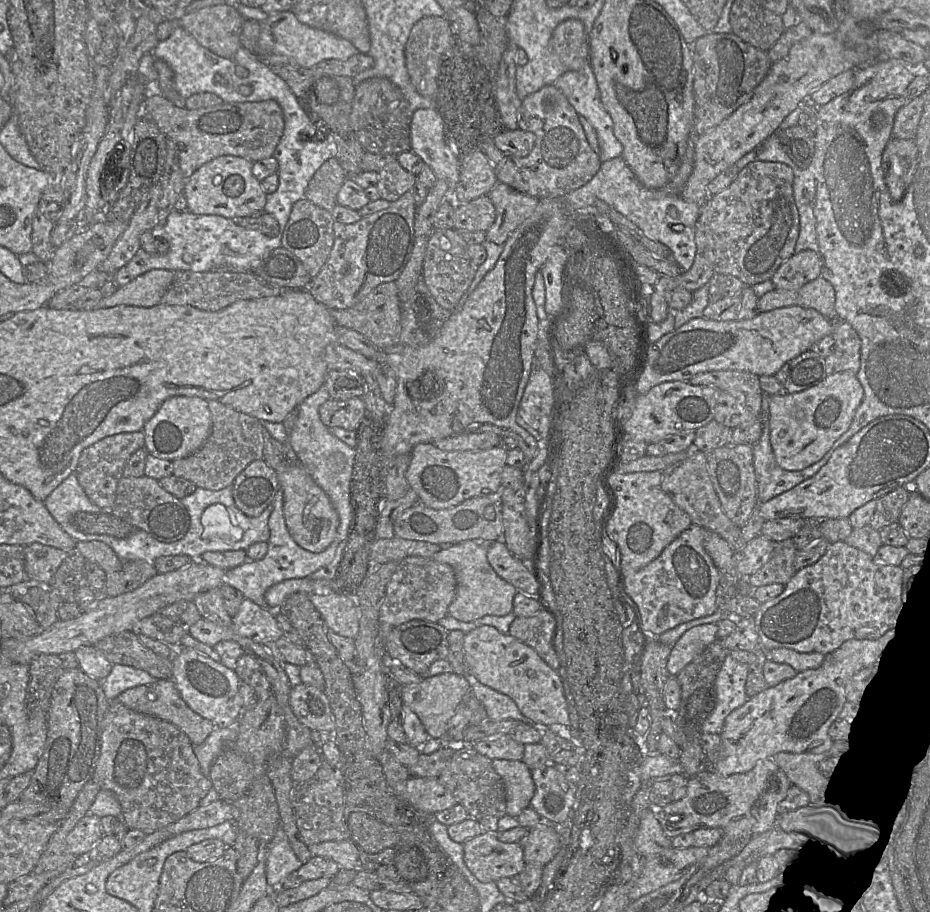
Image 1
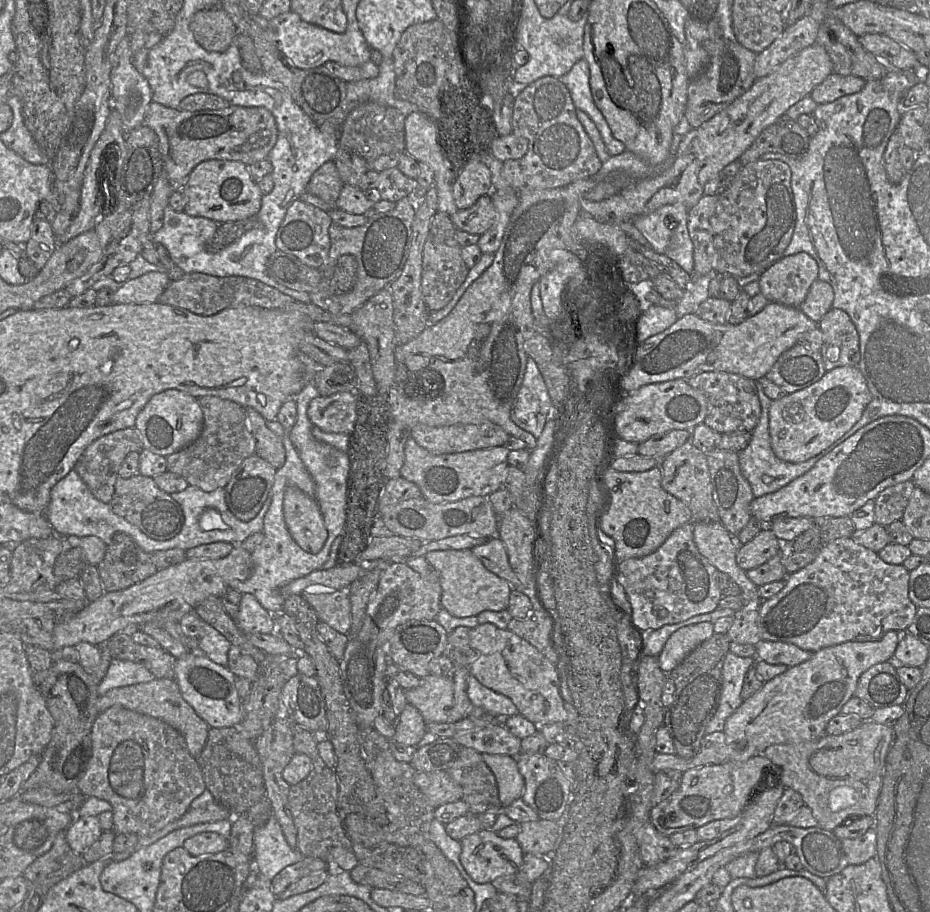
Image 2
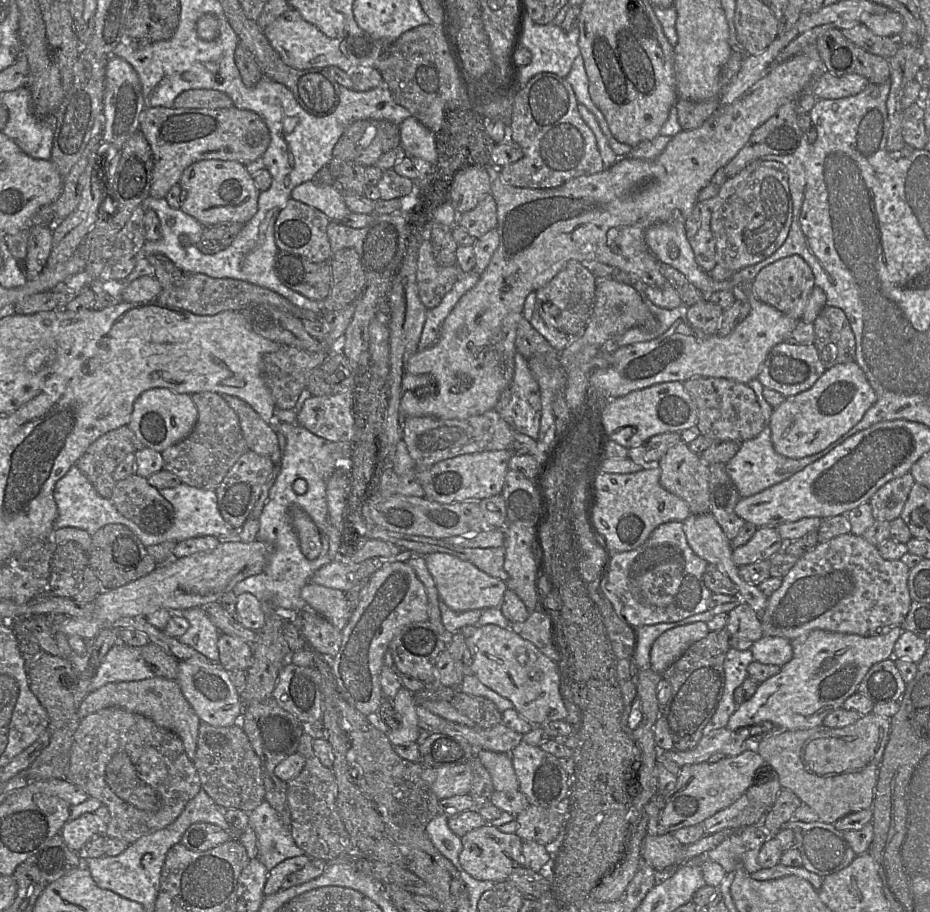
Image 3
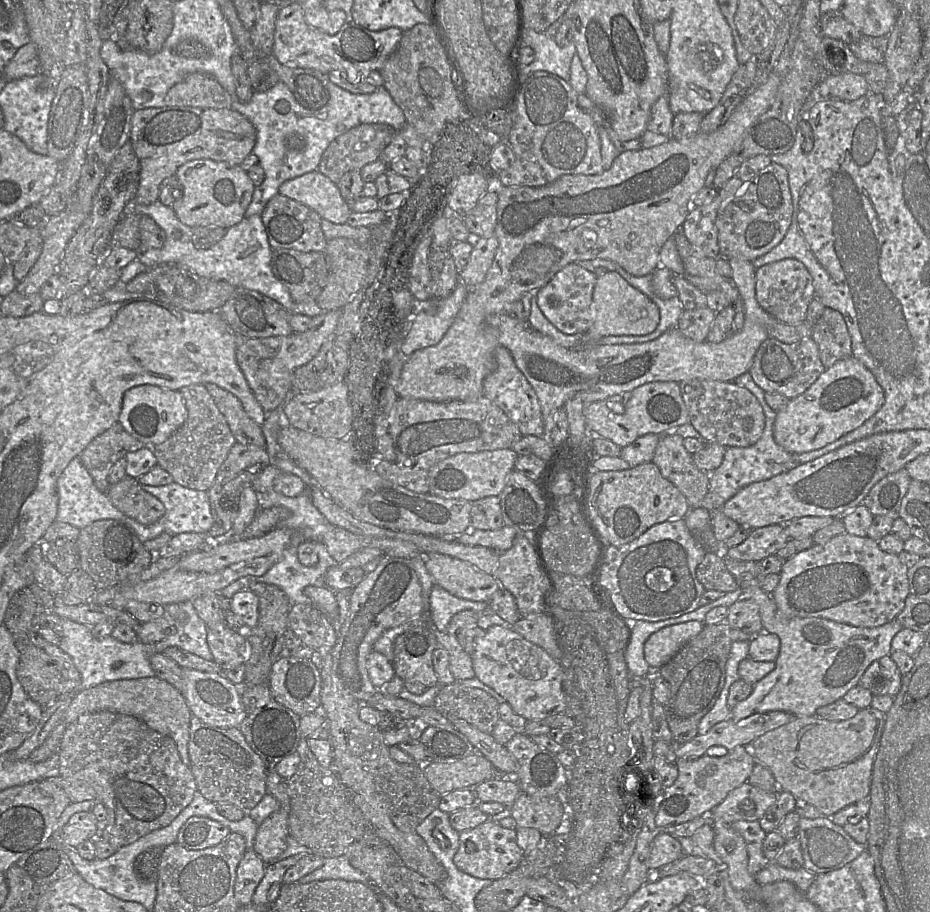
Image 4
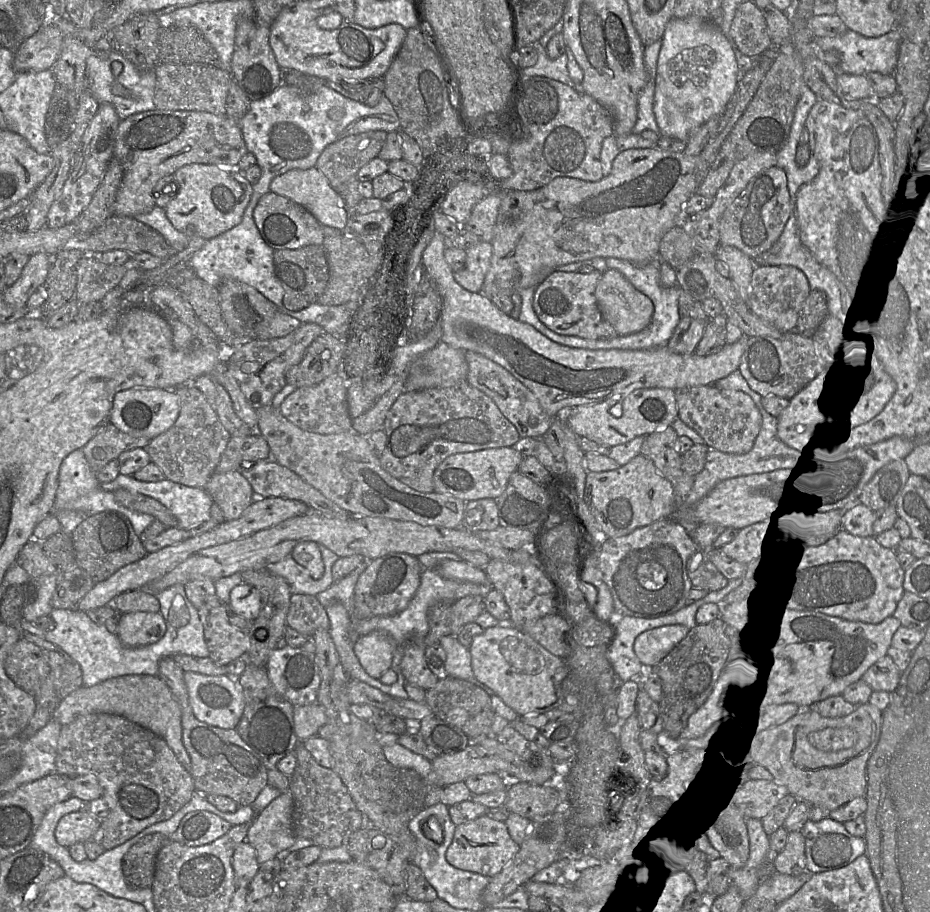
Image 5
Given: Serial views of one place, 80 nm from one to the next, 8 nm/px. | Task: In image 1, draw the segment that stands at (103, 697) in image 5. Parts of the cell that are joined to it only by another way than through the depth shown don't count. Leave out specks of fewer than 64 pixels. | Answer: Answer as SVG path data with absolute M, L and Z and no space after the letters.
M156 679L151 684L129 688L119 694L114 701L137 712L172 723L188 736L194 746L202 744L215 729L215 725L210 720L202 717L186 704L172 679Z

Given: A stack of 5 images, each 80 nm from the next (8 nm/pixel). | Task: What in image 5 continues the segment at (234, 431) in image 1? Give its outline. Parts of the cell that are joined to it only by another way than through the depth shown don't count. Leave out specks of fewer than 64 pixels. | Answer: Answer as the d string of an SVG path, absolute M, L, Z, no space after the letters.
M193 383L183 385L178 387L177 389L172 389L177 392L177 395L179 397L179 403L180 403L180 413L179 416L174 423L167 431L164 433L156 436L155 438L151 439L148 443L146 450L150 455L151 461L154 462L163 472L166 479L169 479L171 481L174 481L176 483L180 483L186 486L190 487L198 487L198 488L204 488L207 484L208 480L211 478L211 476L216 472L217 466L221 460L221 457L227 447L227 444L231 438L231 434L226 430L226 428L223 426L221 421L218 418L218 415L214 408L209 404L207 399L205 398L204 394L196 387Z

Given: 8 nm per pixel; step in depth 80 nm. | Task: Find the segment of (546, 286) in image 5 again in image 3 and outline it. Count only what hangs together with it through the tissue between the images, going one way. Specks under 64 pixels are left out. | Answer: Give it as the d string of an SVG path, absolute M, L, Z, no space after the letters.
M568 261L558 274L536 291L536 308L551 326L571 338L580 336L589 322L598 279L581 262Z

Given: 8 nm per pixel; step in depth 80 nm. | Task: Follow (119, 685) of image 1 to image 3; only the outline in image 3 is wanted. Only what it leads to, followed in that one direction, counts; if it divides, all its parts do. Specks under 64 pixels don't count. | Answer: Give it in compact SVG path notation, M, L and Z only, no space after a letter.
M121 642L115 644L95 671L89 691L95 691L108 683L153 678L155 674L143 659L139 648Z

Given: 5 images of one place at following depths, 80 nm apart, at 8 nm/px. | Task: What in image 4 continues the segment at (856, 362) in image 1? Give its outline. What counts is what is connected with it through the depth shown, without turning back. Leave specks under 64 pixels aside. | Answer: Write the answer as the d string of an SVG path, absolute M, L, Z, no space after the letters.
M826 308L814 325L811 337L816 342L825 368L852 356L851 336L842 314Z

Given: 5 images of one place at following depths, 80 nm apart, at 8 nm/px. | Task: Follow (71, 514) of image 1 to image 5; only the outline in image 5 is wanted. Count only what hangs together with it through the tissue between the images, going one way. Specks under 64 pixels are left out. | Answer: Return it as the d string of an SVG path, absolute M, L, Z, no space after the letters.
M82 448L76 449L67 455L60 466L53 511L60 510L79 511L87 516L104 511L117 511L130 520L135 532L139 536L143 533L144 525L149 526L155 519L152 515L124 507L116 501L113 492L102 489L101 483L96 478L96 472L89 465Z

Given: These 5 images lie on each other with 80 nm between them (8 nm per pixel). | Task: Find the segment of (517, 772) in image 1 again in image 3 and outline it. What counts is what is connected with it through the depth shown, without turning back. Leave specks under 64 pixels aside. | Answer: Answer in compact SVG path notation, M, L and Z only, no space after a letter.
M476 750L476 756L489 772L496 791L519 790L519 781L509 753Z

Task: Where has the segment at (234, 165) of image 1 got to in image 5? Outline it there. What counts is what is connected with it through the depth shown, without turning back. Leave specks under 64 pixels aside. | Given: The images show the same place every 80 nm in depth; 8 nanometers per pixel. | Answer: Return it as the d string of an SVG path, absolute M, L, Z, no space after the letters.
M191 163L182 166L174 173L179 186L177 195L164 208L166 216L175 229L188 237L201 237L210 240L238 225L253 194L252 185L241 170L224 168L212 164Z

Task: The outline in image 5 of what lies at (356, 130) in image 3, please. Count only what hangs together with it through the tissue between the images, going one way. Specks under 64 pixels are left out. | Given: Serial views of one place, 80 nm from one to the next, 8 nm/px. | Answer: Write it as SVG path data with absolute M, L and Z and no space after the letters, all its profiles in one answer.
M376 130L351 135L328 145L316 162L316 168L337 188L351 178L366 163L376 158L388 132Z

